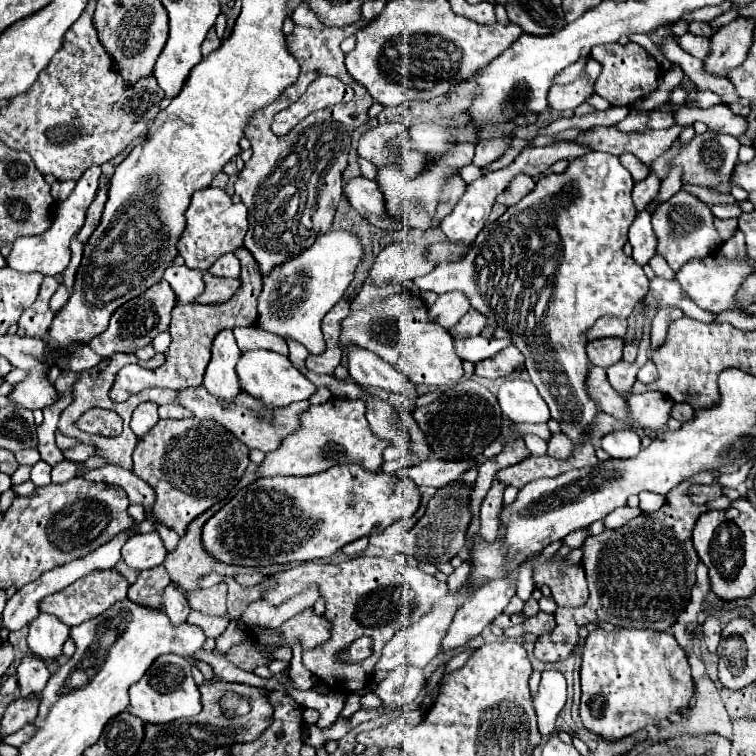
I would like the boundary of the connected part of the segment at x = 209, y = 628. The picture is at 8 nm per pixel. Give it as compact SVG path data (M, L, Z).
M192 611L186 621L188 621L188 625L200 627L200 629L206 633L206 637L212 637L212 639L218 639L218 637L222 635L222 631L224 631L224 629L228 627L228 623L230 623L228 617L202 615L202 613L198 613L198 611Z

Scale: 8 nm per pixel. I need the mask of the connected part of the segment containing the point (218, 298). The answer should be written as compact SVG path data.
M204 273L204 293L202 297L198 297L196 303L222 303L222 301L228 301L234 291L240 287L240 281L238 279L220 279L220 277L214 277L210 273Z

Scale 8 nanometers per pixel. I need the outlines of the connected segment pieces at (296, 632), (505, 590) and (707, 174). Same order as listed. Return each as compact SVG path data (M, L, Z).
M304 609L276 629L286 645L300 643L302 649L312 649L330 639L330 621L324 615L316 615L314 609Z
M502 579L502 581L486 581L462 609L456 611L450 629L446 631L446 637L442 639L440 653L448 653L452 649L458 649L466 645L472 637L480 635L484 627L496 619L504 607L510 603L510 599L516 595L516 581Z
M706 131L704 135L696 135L688 145L680 145L680 141L676 141L670 151L666 151L662 157L658 157L654 161L652 171L656 171L656 175L660 179L664 179L672 165L680 165L684 183L706 185L706 187L708 185L720 185L720 183L730 179L732 169L734 169L734 165L738 161L738 149L740 149L740 143L738 143L736 137L718 135L714 131Z

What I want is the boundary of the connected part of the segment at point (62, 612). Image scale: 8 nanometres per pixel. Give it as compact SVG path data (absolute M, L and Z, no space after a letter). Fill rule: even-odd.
M96 569L88 577L80 577L78 581L74 581L74 585L68 585L68 589L62 589L58 593L52 593L50 597L44 597L40 605L40 613L56 615L66 625L70 623L68 627L74 627L88 619L98 617L100 613L110 609L114 603L126 599L126 591L128 591L128 581L116 569Z

